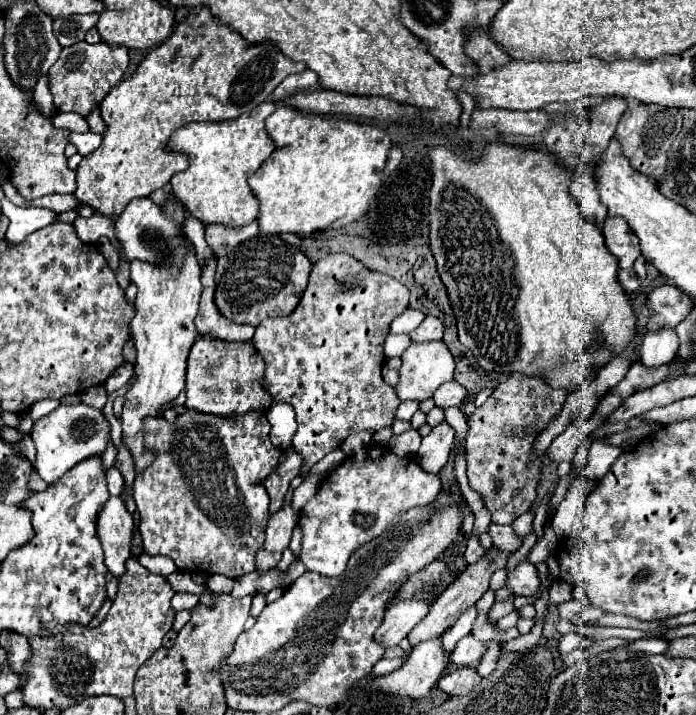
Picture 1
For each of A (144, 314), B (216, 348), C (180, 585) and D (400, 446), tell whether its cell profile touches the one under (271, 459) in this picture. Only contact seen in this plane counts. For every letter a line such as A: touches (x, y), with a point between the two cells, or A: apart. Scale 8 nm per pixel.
A: touches (153, 460)
B: touches (223, 416)
C: touches (185, 570)
D: apart

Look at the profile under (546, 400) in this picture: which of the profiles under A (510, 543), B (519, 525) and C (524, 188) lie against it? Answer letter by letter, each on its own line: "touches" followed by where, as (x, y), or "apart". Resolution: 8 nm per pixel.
A: touches (500, 523)
B: touches (519, 516)
C: touches (540, 381)

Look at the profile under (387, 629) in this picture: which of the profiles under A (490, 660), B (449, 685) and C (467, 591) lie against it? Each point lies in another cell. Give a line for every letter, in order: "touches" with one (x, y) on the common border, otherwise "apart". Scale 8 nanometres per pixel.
A: apart
B: apart
C: touches (419, 620)

